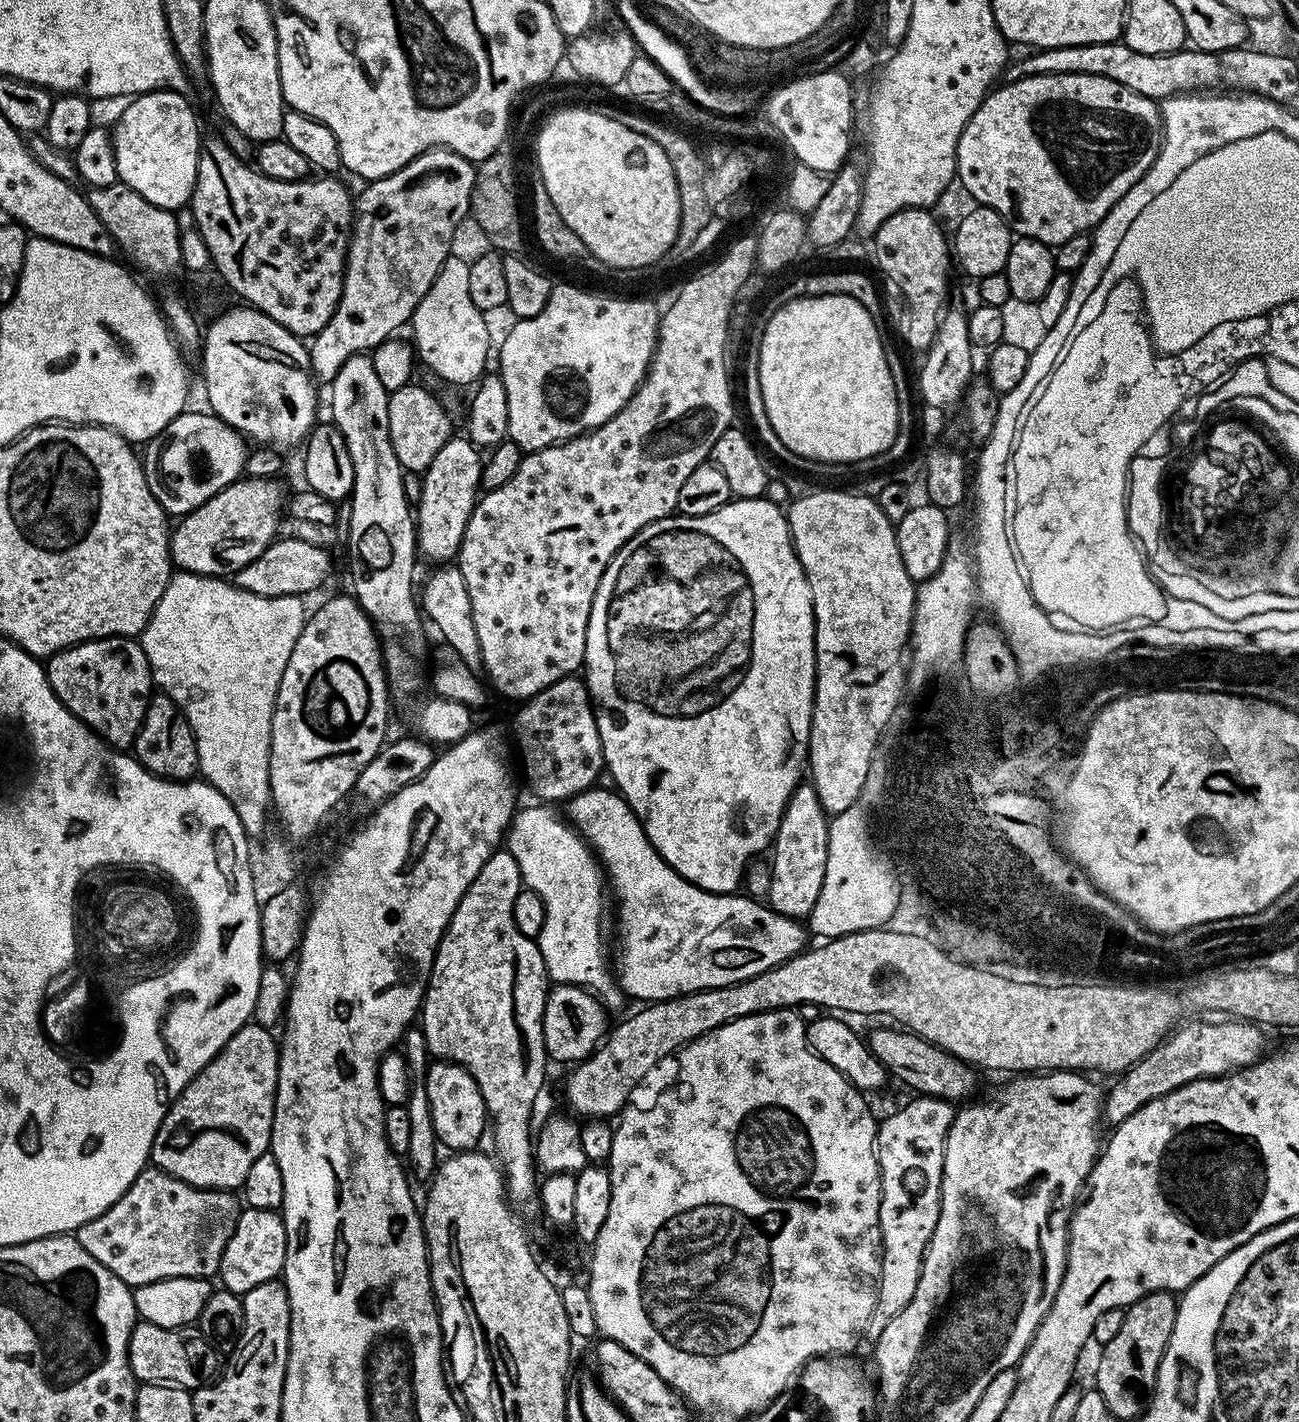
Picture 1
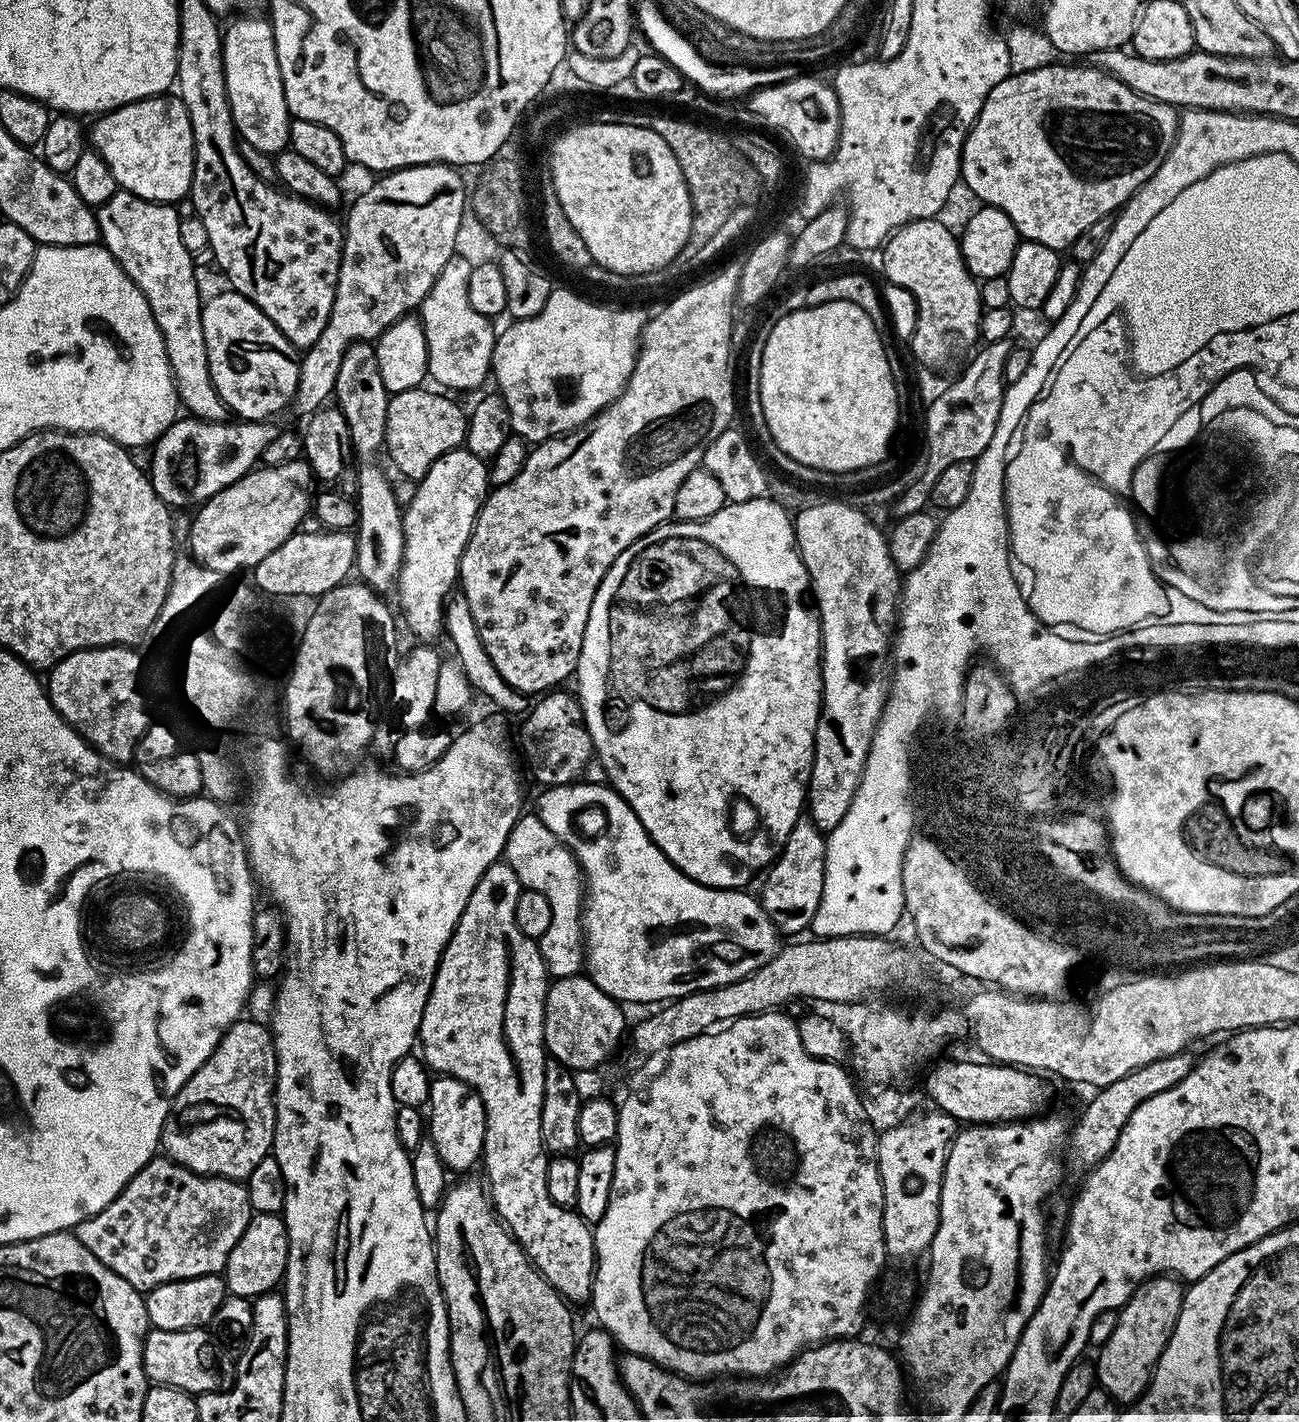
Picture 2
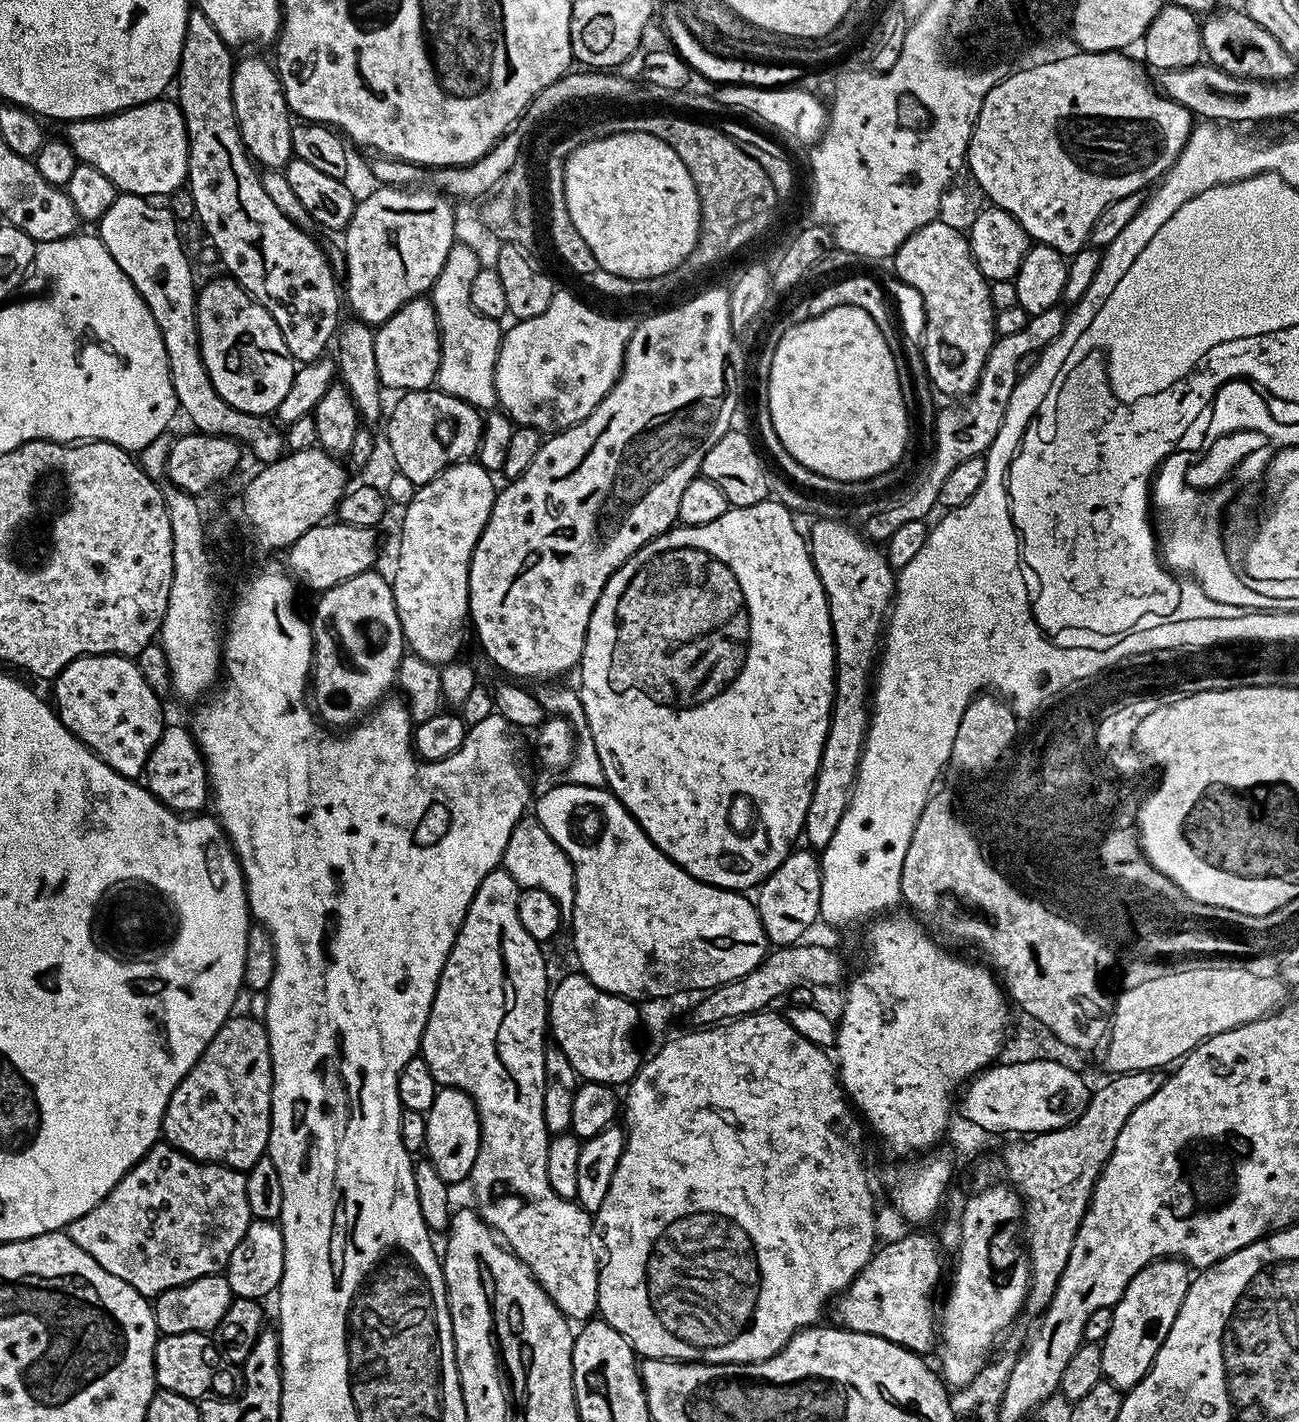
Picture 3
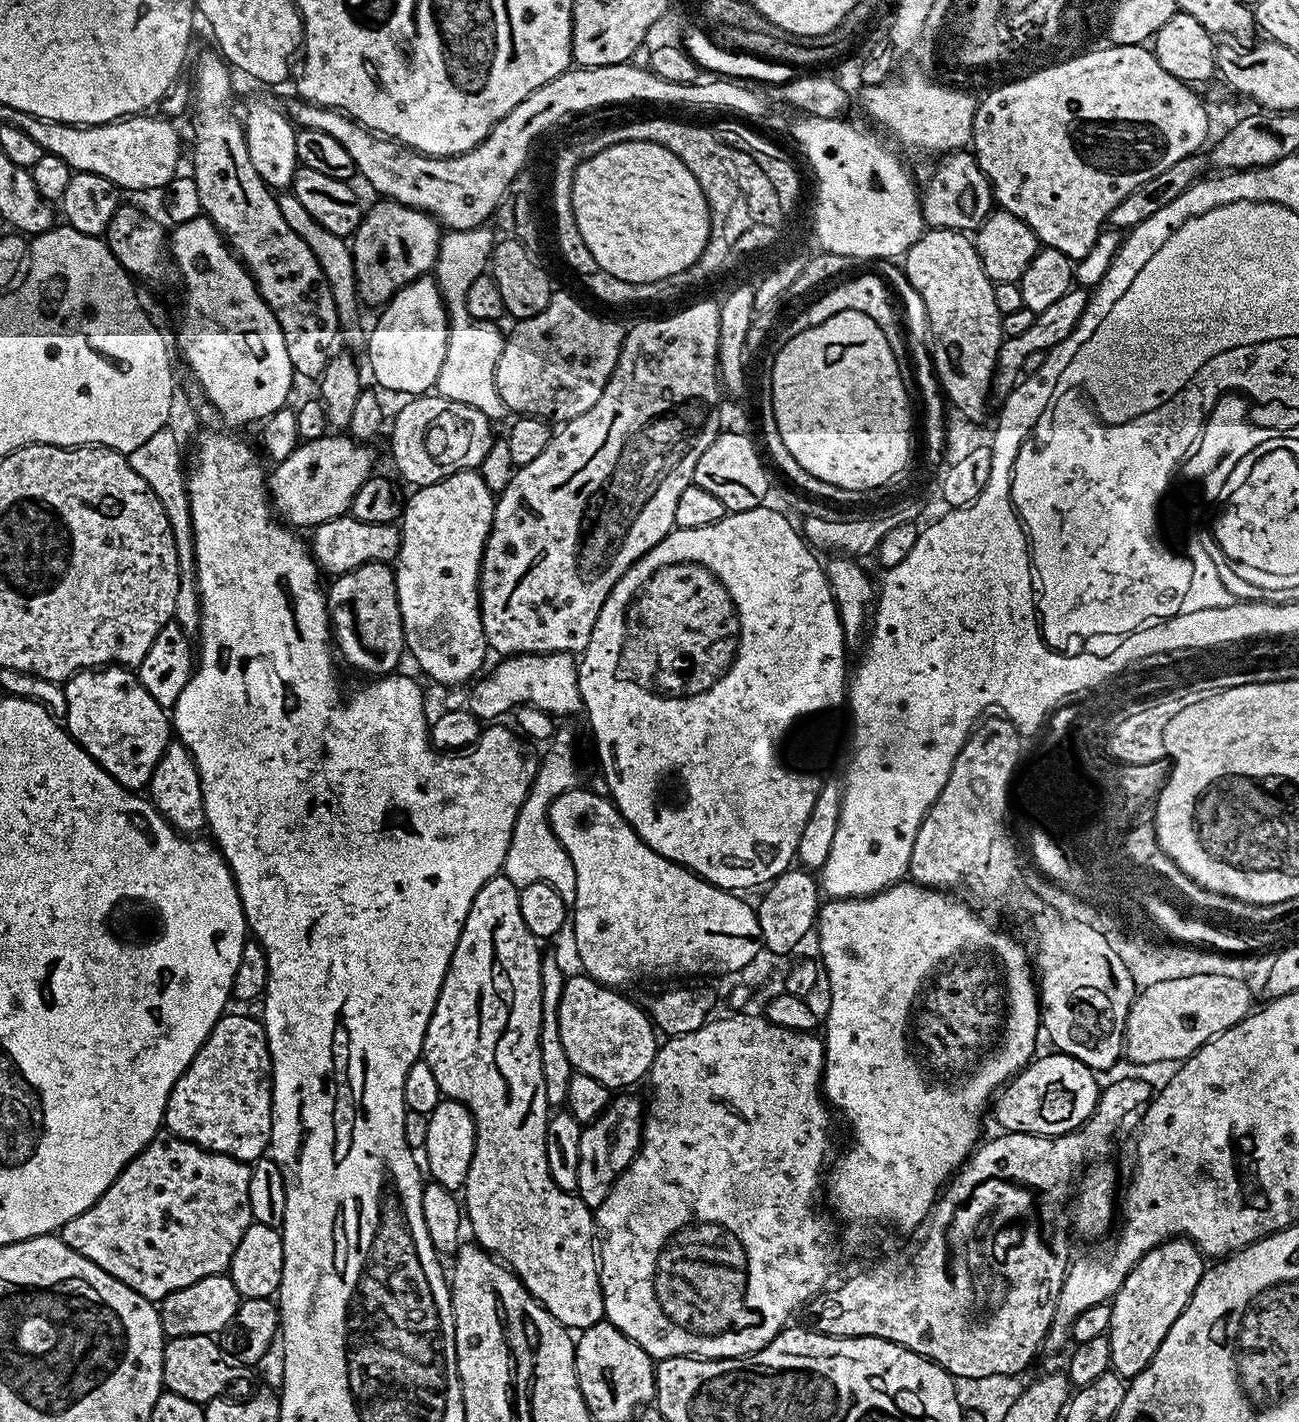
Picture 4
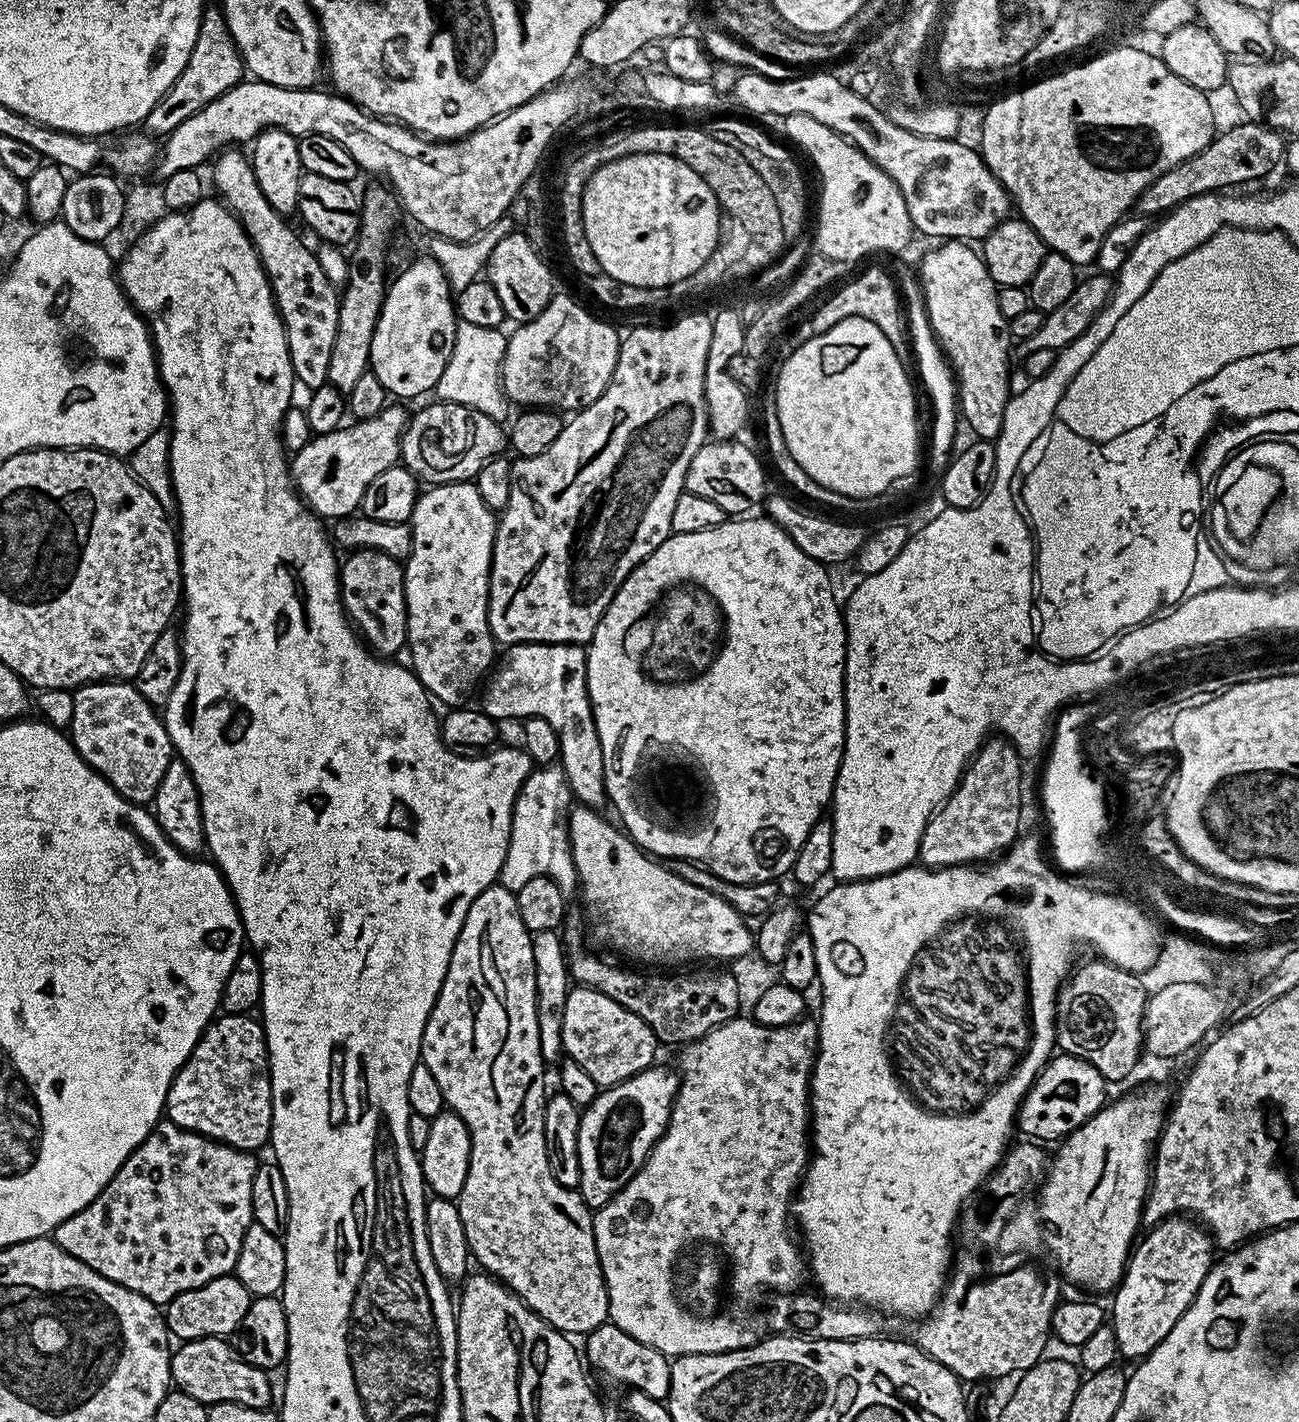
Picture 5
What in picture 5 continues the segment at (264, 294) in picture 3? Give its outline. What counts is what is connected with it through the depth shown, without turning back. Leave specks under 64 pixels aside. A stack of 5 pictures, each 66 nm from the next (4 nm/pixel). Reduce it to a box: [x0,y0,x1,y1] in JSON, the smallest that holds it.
[211,150,338,389]

